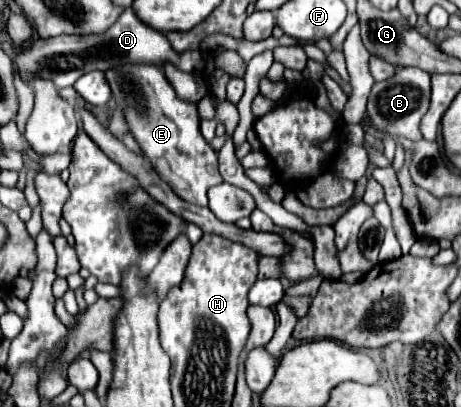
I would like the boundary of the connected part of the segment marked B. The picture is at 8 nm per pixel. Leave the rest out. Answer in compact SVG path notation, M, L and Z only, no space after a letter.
M403 67L401 71L397 71L397 75L393 75L393 79L385 79L373 85L367 103L367 113L375 129L389 131L391 135L403 135L411 141L419 141L421 139L419 121L429 109L429 99L431 99L429 73L415 67Z

